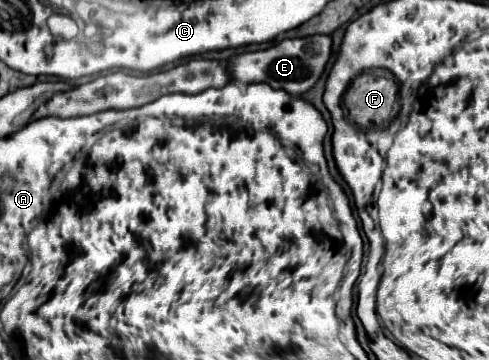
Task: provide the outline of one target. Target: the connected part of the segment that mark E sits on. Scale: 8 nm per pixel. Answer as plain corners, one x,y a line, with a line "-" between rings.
328,35
284,39
270,49
242,53
236,59
230,59
230,73
234,81
240,81
240,83
260,83
262,81
262,83
272,85
274,89
284,89
290,95
302,95
308,89
312,89
322,77
324,67
330,59
330,51
332,51
332,39

